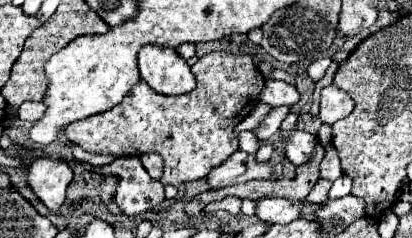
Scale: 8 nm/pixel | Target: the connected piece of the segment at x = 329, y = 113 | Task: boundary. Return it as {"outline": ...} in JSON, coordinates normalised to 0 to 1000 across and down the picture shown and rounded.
{"outline":[[[808,353],[789,361],[779,378],[779,471],[774,471],[774,504],[794,529],[813,521],[818,504],[847,487],[857,462],[857,420],[847,403],[837,403],[837,387],[818,378]]]}

